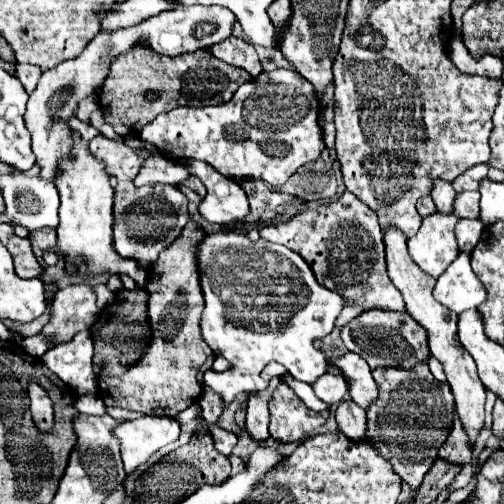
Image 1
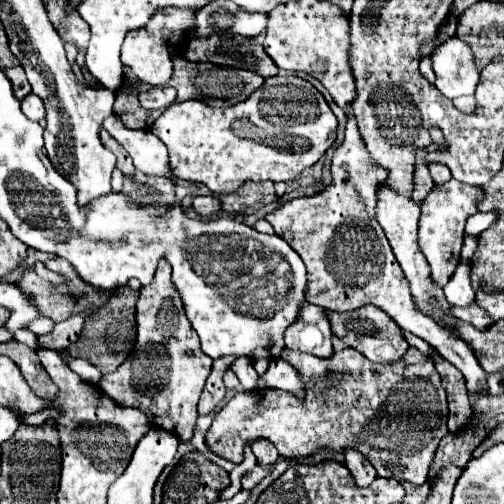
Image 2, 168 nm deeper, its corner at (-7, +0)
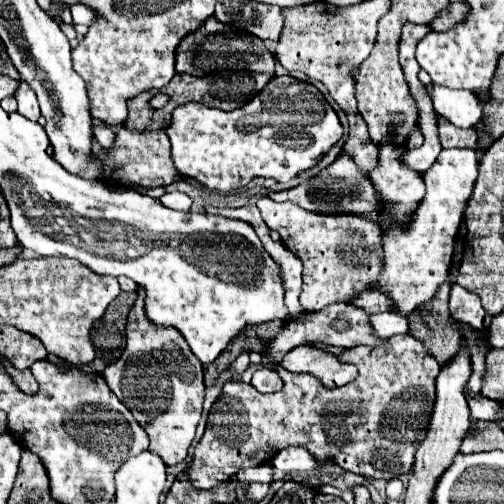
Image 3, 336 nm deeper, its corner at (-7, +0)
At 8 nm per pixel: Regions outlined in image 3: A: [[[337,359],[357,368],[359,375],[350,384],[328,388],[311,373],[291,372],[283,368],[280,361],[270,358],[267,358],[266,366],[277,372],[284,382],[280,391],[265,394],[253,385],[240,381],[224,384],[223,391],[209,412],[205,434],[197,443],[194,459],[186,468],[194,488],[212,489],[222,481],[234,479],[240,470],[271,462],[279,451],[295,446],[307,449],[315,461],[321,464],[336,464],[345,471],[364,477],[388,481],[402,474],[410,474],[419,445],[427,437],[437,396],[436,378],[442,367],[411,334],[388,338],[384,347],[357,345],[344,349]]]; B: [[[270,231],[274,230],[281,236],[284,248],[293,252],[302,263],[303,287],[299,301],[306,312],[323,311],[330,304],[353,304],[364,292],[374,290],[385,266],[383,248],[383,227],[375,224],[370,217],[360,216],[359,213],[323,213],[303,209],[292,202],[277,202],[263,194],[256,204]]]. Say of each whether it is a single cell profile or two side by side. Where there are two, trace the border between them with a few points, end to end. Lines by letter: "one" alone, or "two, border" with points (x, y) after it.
A: one
B: one

